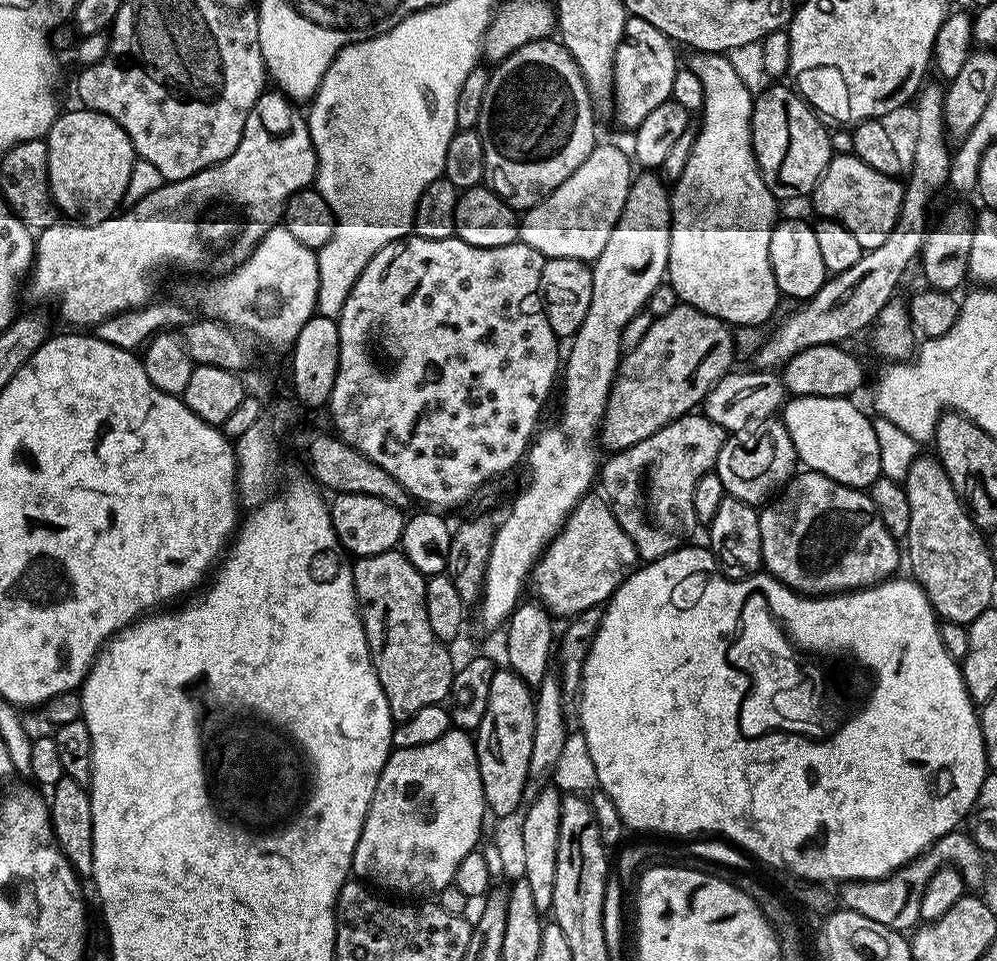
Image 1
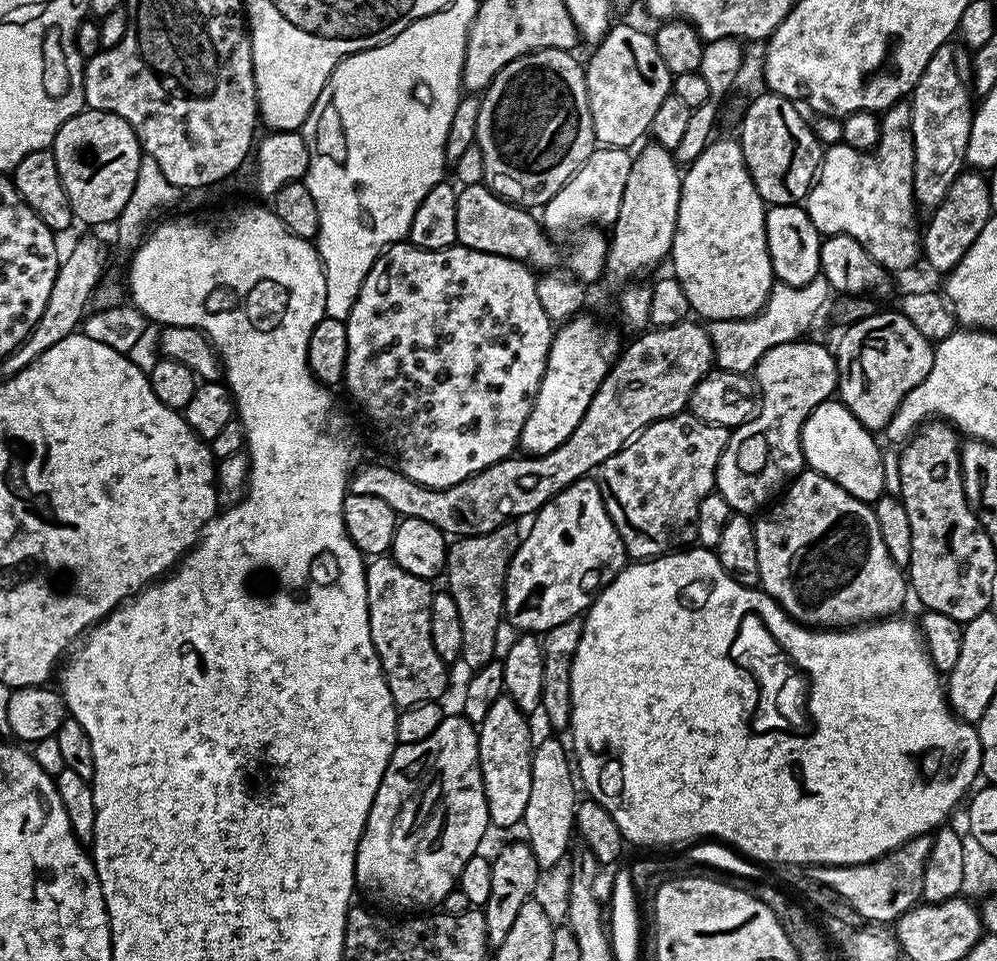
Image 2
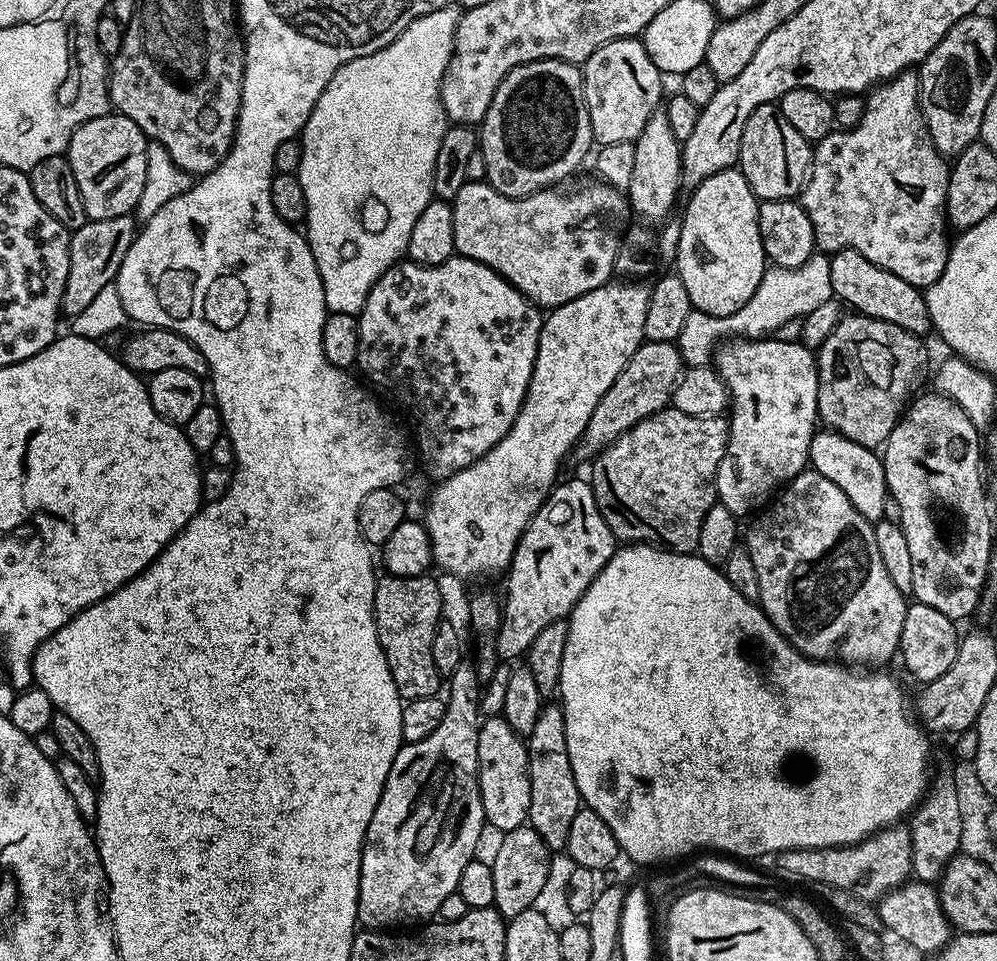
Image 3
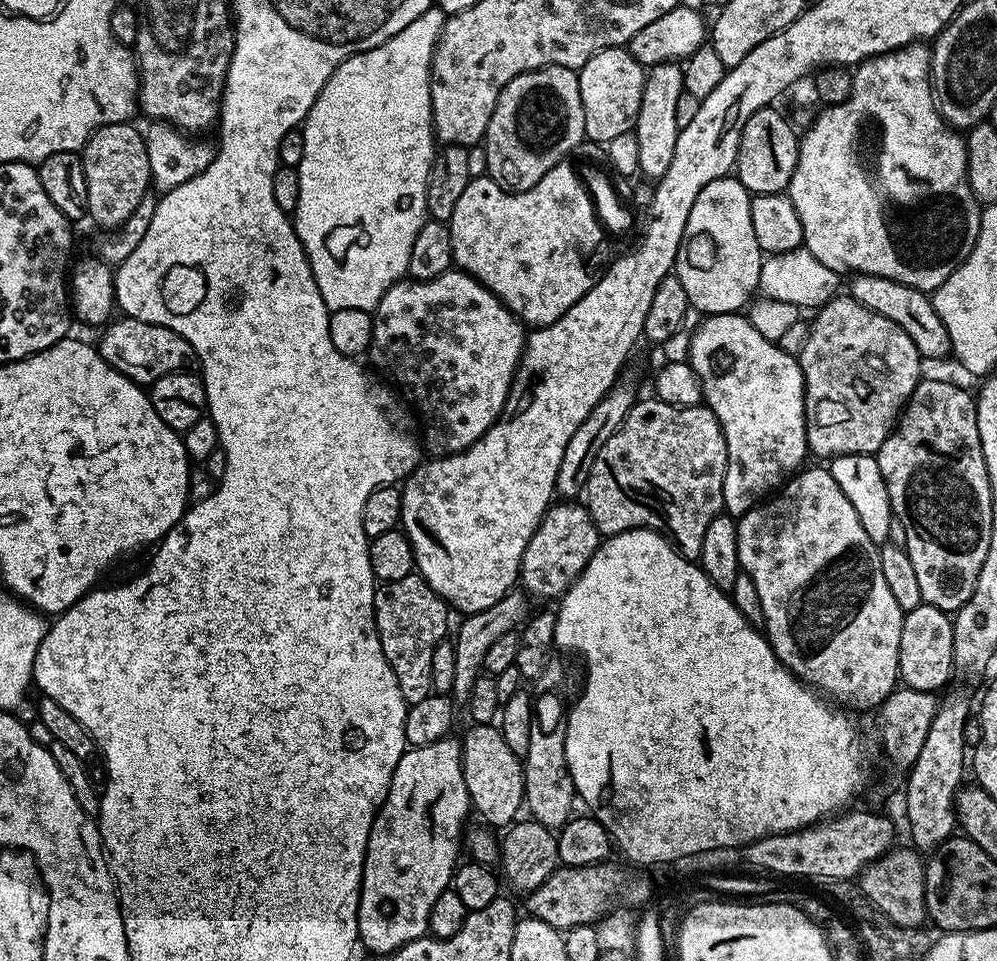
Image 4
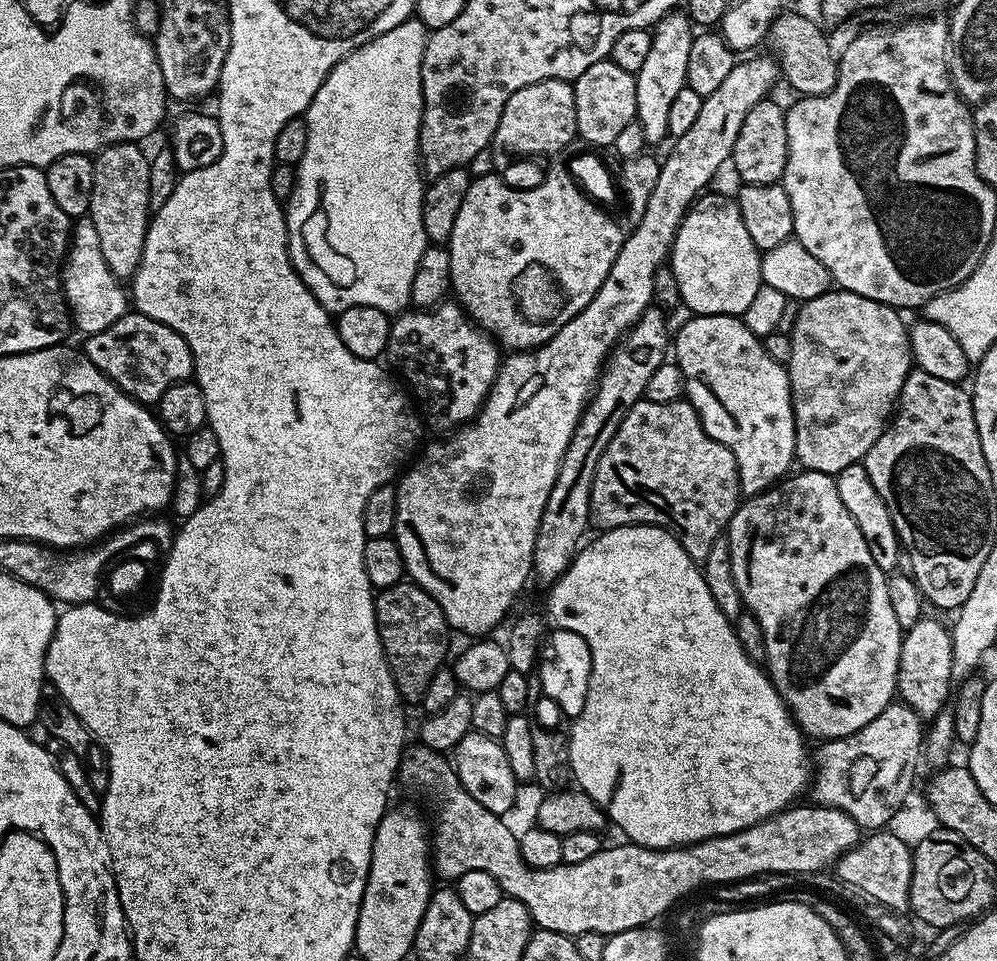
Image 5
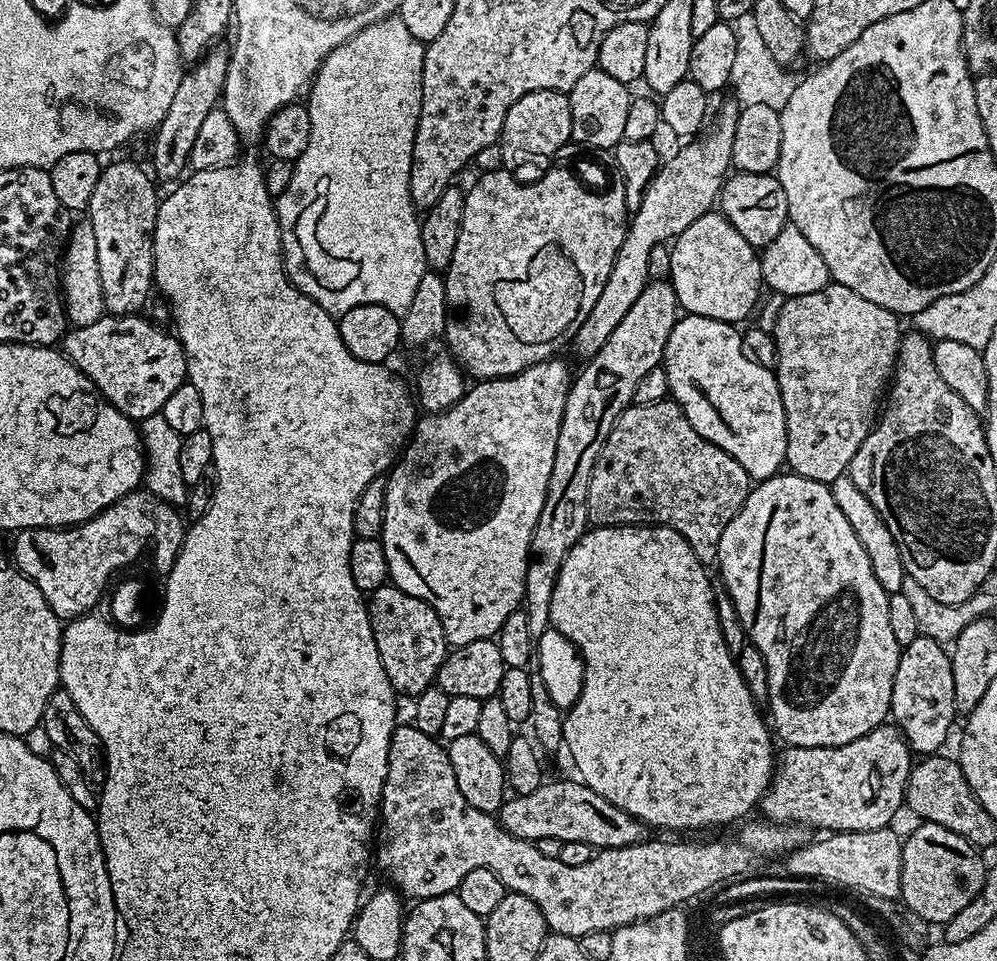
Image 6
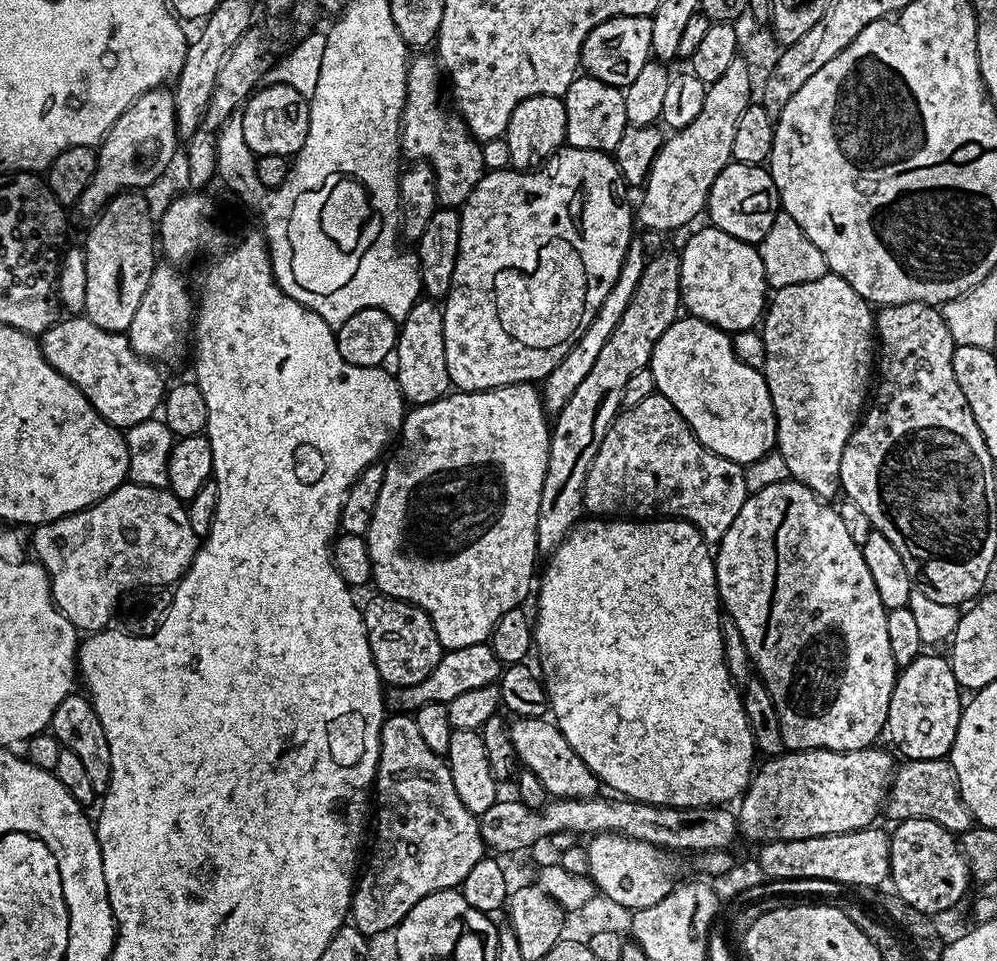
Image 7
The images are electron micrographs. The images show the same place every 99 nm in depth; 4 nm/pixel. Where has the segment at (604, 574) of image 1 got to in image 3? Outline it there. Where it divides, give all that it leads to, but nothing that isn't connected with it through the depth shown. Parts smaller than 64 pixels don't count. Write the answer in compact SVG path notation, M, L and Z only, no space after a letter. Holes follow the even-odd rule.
M587 479L568 480L557 483L549 491L539 510L532 515L532 521L516 543L512 555L512 563L506 569L508 576L508 593L502 596L501 626L497 632L497 654L504 662L516 662L527 653L530 642L538 638L538 633L550 622L558 622L572 614L573 606L580 601L582 594L598 578L602 566L610 562L616 552L618 541L615 534L606 526L606 518L598 510L598 502L594 498L594 490Z

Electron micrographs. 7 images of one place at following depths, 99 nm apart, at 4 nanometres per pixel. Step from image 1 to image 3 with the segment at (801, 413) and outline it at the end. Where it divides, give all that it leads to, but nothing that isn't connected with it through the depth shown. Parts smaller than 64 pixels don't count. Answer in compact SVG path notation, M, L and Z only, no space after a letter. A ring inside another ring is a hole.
M820 430L812 437L812 445L808 451L808 458L811 467L818 474L830 478L862 518L870 521L884 519L883 511L885 501L889 498L888 483L884 473L884 461L873 449L862 446L858 442L850 442L841 432L831 430Z

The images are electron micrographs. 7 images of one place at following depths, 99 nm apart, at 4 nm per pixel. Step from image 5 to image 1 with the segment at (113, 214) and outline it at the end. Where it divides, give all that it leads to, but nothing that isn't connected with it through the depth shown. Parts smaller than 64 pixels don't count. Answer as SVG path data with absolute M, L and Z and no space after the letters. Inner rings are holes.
M83 106L77 107L77 109L77 112L61 111L48 132L46 137L48 142L48 181L57 209L63 215L65 212L68 215L65 217L69 221L97 224L108 219L123 205L127 183L131 178L131 170L133 170L138 157L126 130L122 130L122 126L118 126L118 122L114 122L114 118L110 118L106 114L89 112Z

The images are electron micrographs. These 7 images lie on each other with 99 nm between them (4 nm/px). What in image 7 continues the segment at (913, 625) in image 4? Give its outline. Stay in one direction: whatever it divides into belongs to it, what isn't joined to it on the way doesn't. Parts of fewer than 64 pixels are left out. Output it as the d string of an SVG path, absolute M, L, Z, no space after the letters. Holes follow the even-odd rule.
M922 654L914 658L910 666L899 669L896 685L890 694L890 710L886 725L886 736L892 739L891 747L897 753L900 751L904 760L945 759L951 753L954 738L958 734L958 722L962 711L960 695L962 695L961 686L955 680L949 661L943 655L940 657Z

